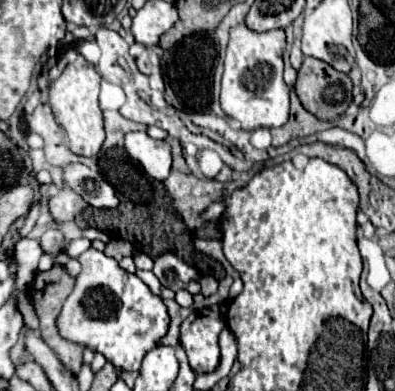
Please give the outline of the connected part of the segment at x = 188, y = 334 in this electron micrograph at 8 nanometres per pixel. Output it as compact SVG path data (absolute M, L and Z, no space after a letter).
M217 305L205 309L193 309L181 323L181 343L187 351L191 369L197 375L213 373L221 363L219 333L225 329L221 311Z

